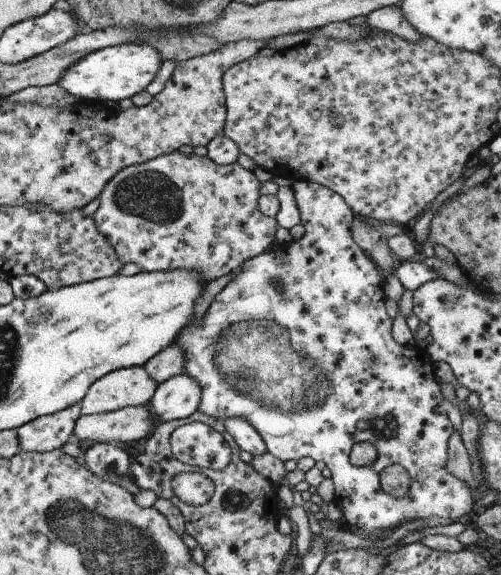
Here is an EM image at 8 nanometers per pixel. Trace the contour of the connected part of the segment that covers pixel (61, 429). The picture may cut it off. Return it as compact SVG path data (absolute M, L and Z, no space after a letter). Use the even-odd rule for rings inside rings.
M76 403L21 426L17 429L21 450L43 453L61 449L69 443L69 437L74 434L75 424L81 416L81 406Z

